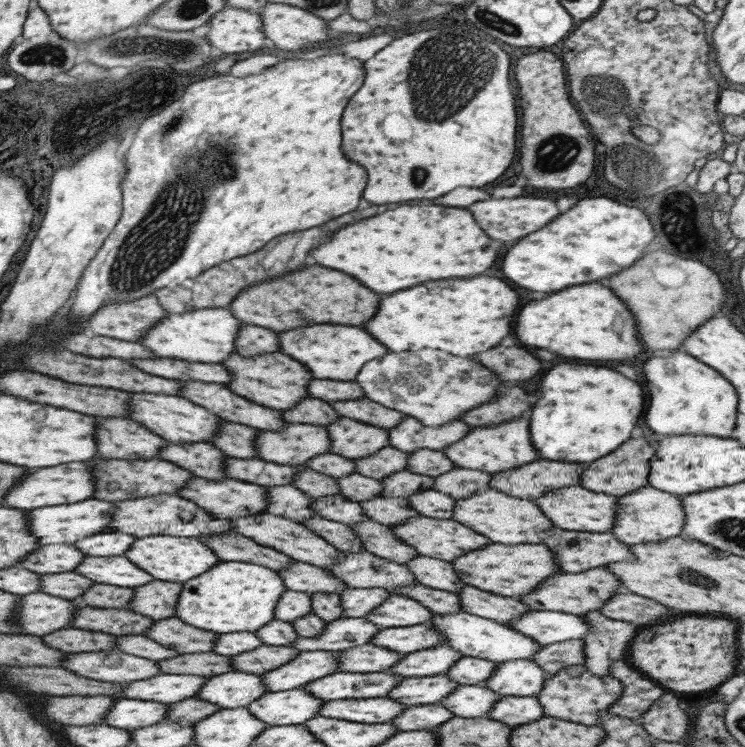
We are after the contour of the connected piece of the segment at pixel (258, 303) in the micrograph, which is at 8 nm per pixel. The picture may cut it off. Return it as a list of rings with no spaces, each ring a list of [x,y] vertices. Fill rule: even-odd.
[[[307,266],[299,272],[240,290],[228,304],[230,313],[243,325],[261,326],[269,330],[273,328],[275,332],[281,332],[297,326],[307,326],[309,320],[313,320],[315,324],[319,322],[345,324],[345,326],[365,324],[369,318],[373,318],[379,306],[379,296],[367,290],[365,286],[359,286],[359,282],[355,282],[347,274],[327,270],[323,266]],[[277,304],[283,308],[281,316],[287,314],[287,320],[275,320]]]

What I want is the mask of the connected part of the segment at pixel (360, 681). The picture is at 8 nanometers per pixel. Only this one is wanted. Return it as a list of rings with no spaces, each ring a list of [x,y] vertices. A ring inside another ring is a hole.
[[[337,671],[323,678],[316,678],[301,689],[321,700],[343,700],[347,698],[383,698],[402,677],[389,671],[348,673]]]

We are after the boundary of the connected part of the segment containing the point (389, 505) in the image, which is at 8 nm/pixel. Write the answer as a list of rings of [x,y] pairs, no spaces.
[[[380,495],[371,500],[359,502],[359,504],[367,519],[388,527],[419,515],[418,512],[408,506],[405,499],[399,497],[383,497]]]

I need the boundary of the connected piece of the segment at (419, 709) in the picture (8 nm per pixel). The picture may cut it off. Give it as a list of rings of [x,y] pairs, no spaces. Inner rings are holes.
[[[439,703],[411,705],[402,710],[398,716],[392,718],[392,722],[399,731],[411,730],[434,730],[446,720],[449,720],[453,713],[450,713]]]

